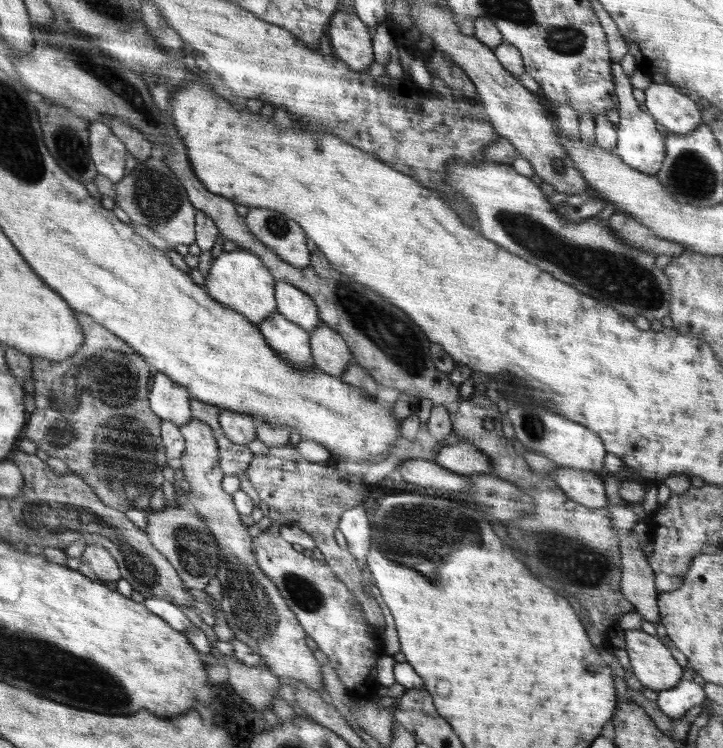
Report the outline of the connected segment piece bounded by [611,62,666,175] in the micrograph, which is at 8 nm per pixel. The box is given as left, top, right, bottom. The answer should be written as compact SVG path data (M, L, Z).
M613 62L611 67L616 98L618 98L617 110L620 116L620 122L617 127L617 145L614 148L614 153L628 166L648 175L655 175L660 170L666 154L666 133L648 111L644 112L640 109L633 96L631 80L624 74L621 64Z

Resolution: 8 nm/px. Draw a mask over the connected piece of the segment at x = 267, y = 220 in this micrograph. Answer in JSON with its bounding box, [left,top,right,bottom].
[245,208,311,268]

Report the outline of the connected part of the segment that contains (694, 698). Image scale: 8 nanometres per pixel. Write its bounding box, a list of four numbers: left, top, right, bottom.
[656,678,707,719]

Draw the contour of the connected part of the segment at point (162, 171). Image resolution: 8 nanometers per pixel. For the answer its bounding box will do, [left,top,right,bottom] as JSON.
[116,157,197,247]

